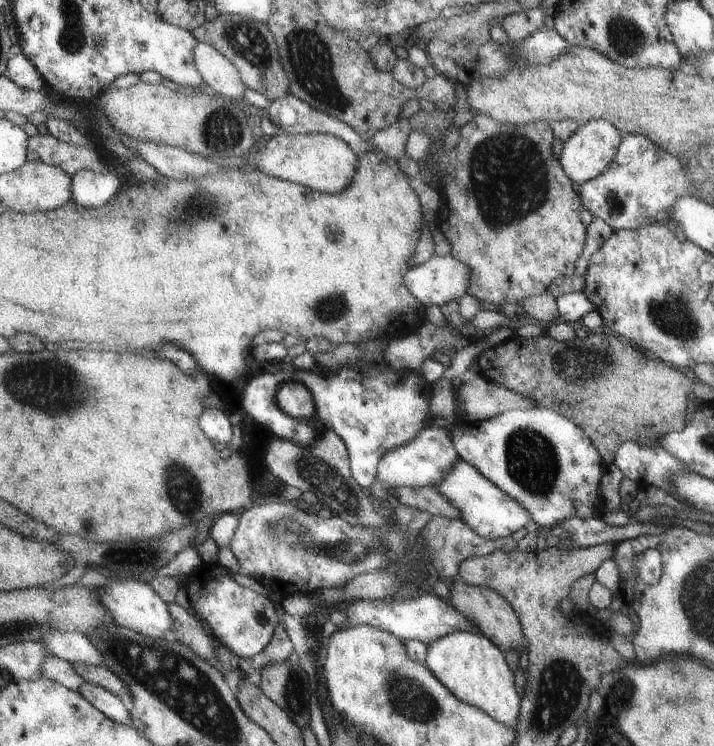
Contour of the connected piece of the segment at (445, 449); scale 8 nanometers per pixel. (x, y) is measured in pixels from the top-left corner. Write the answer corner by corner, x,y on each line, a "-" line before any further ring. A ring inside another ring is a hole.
431,426
425,428
413,442
391,450
387,456
383,456
383,462
379,464
379,480
393,488
425,488
425,486
441,486
447,482
449,474
463,462
455,448
455,440
447,428

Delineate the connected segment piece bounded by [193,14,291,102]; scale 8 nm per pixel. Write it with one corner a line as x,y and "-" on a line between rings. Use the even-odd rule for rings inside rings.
217,14
215,20
207,20
201,28
197,28
193,32
193,36
199,42
213,44
215,48
219,48
219,52
223,52
239,68
241,78
247,84
247,88
263,94
267,100
275,102
275,100
291,94
291,80
283,68
279,42
267,22
259,22
249,16

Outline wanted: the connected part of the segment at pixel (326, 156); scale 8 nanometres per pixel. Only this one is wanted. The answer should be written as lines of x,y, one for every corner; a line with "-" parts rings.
279,134
279,136
271,136
271,140
261,150
255,150
245,162
255,164
259,170
263,170
269,176
297,182
297,184
303,184
311,190
329,194
329,192
341,192
353,184
355,174
359,172
359,160
361,158
351,148
351,144
347,144
347,140
341,140
335,134

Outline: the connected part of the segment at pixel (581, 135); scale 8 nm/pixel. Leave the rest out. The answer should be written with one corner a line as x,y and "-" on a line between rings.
593,120
581,126
567,142
563,142
563,150
559,154
563,170
575,182
575,186
583,186
589,180
595,180
597,176
607,172
607,166
611,164
621,140
623,140
623,134
609,120

